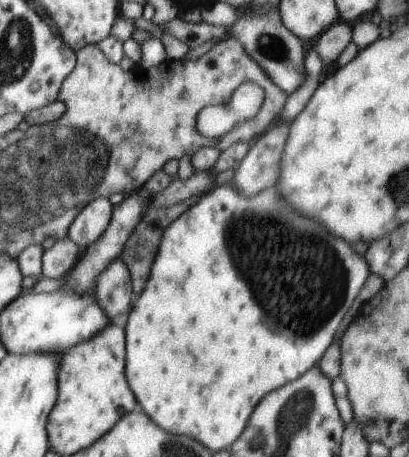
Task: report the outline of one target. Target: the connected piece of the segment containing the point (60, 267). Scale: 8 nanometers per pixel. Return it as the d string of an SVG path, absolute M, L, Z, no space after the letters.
M67 237L56 242L42 253L42 276L62 279L75 267L82 251L76 242Z

